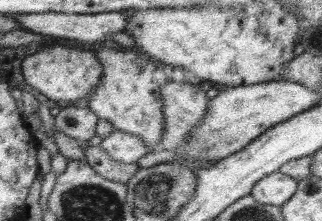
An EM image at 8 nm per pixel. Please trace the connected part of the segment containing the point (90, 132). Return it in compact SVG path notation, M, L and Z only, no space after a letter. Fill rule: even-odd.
M72 105L61 108L55 116L55 127L72 139L86 141L95 135L98 116L87 107Z

